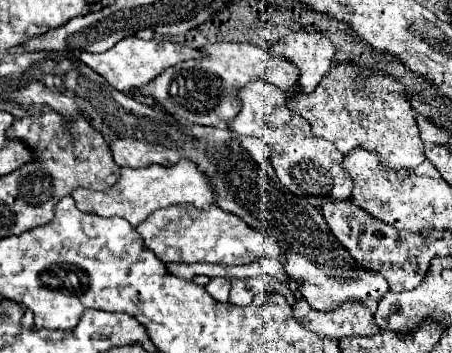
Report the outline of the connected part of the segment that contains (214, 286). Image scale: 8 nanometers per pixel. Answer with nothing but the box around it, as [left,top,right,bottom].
[207,278,229,302]

